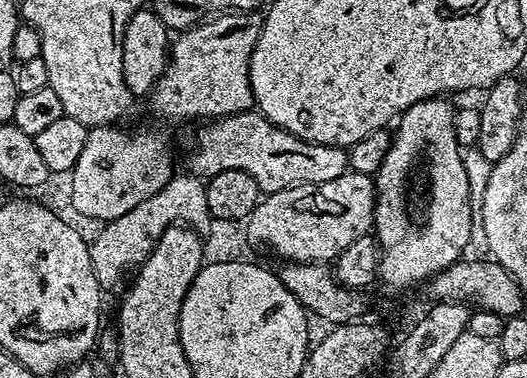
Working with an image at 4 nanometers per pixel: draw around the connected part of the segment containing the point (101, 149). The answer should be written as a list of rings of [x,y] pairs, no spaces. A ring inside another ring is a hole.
[[[113,124],[88,128],[85,148],[69,174],[72,207],[81,216],[92,217],[98,223],[121,219],[121,215],[133,211],[137,203],[161,191],[177,173],[171,162],[171,149],[161,134],[151,129],[130,133],[119,128],[123,127]]]

